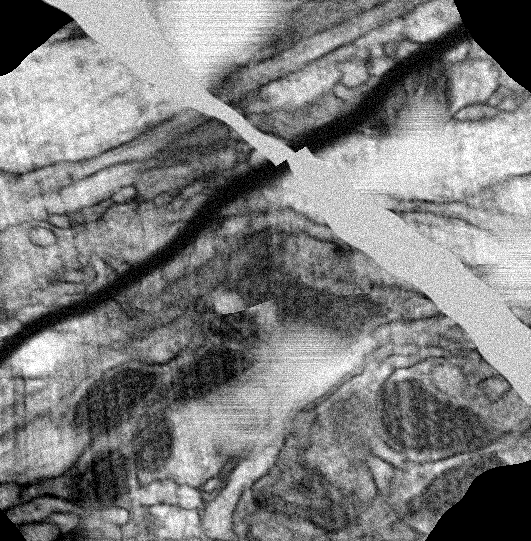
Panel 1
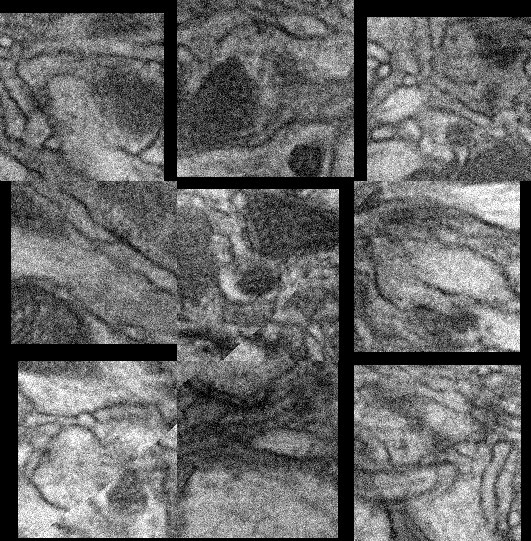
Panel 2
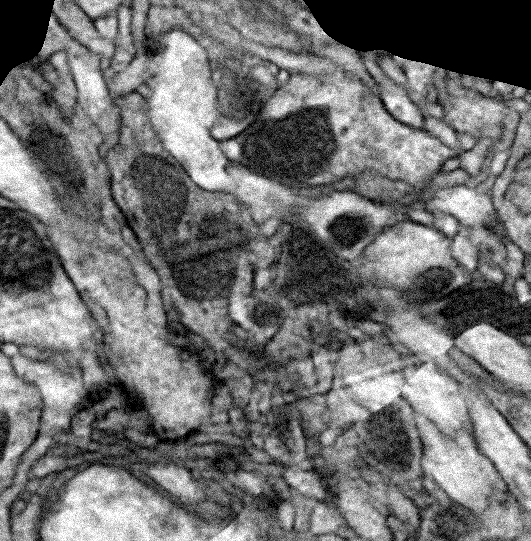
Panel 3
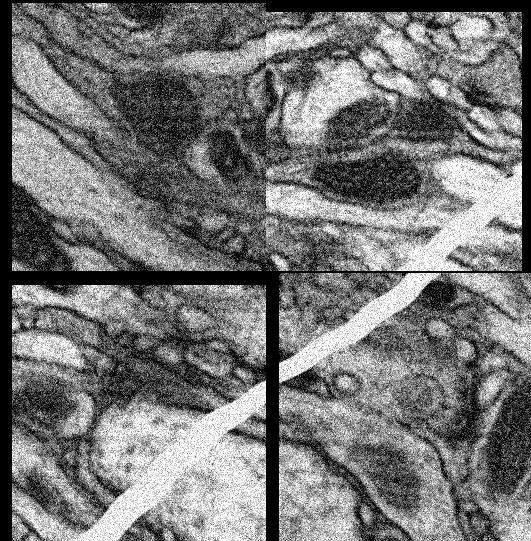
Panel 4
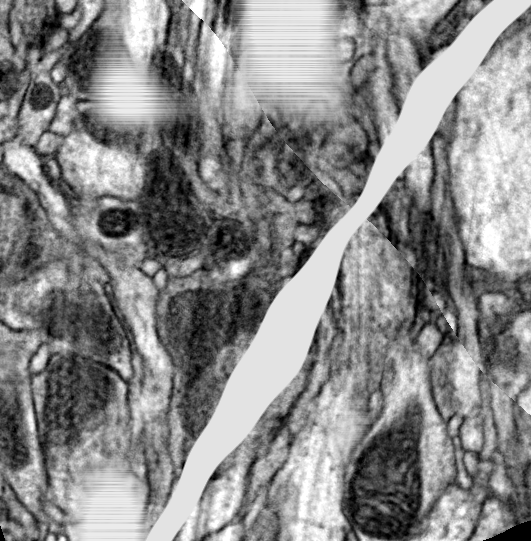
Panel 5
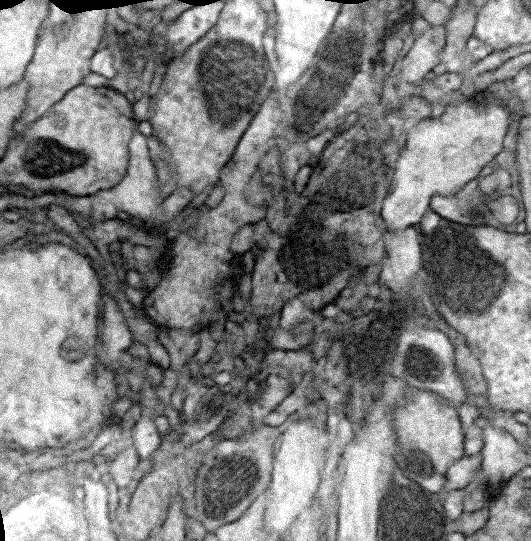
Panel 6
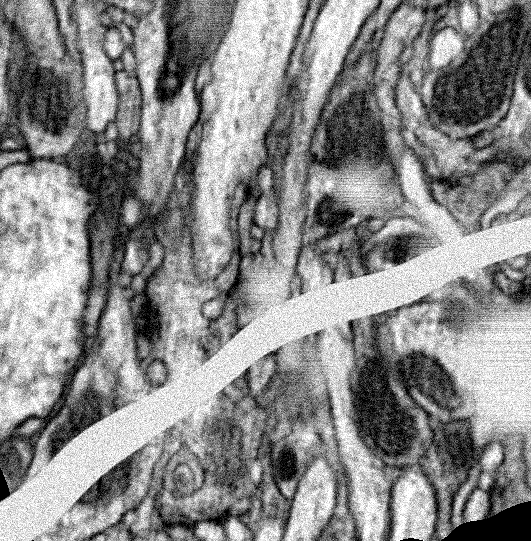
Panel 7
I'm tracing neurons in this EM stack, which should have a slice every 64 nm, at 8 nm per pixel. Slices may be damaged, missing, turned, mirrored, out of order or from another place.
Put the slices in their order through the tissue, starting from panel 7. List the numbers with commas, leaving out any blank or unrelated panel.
7, 4, 1, 5, 2, 3, 6

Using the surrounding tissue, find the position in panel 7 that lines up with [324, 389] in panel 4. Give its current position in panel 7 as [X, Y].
[142, 354]

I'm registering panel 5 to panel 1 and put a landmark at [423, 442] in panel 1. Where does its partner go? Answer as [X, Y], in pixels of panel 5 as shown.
[52, 392]

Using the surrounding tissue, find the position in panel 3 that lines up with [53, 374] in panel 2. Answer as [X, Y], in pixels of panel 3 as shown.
[5, 295]

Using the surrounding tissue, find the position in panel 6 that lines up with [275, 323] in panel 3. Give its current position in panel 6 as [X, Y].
[301, 346]

